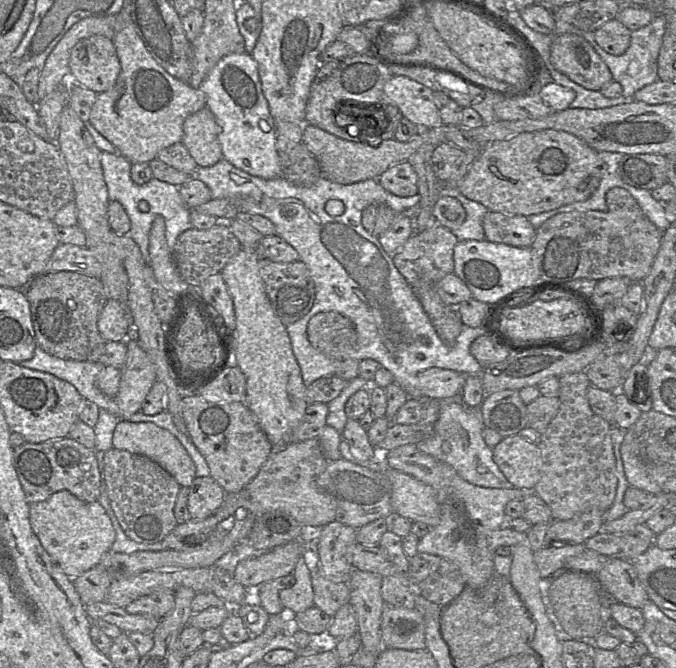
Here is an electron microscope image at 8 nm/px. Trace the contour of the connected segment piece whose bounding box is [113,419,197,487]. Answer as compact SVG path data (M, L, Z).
M121 419L113 433L113 448L150 458L170 473L181 486L190 487L197 477L195 463L181 442L168 430L154 423Z

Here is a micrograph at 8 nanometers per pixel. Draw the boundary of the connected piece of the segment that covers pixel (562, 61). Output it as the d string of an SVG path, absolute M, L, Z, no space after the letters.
M555 34L549 65L573 82L591 91L600 91L613 81L612 74L590 43L572 34Z

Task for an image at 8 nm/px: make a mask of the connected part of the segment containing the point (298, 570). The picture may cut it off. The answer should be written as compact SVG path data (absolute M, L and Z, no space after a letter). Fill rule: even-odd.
M308 550L299 558L292 572L295 584L280 592L280 602L284 609L294 613L303 612L314 605L314 591L311 573L317 567L317 553Z

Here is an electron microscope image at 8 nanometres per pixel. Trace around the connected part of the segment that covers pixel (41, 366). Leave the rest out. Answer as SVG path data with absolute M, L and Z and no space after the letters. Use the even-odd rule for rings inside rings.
M36 347L30 360L19 365L53 374L59 379L71 383L84 400L94 402L100 409L106 409L117 417L122 414L114 398L103 394L97 385L99 373L105 368L100 362L81 362L54 357L40 347Z

